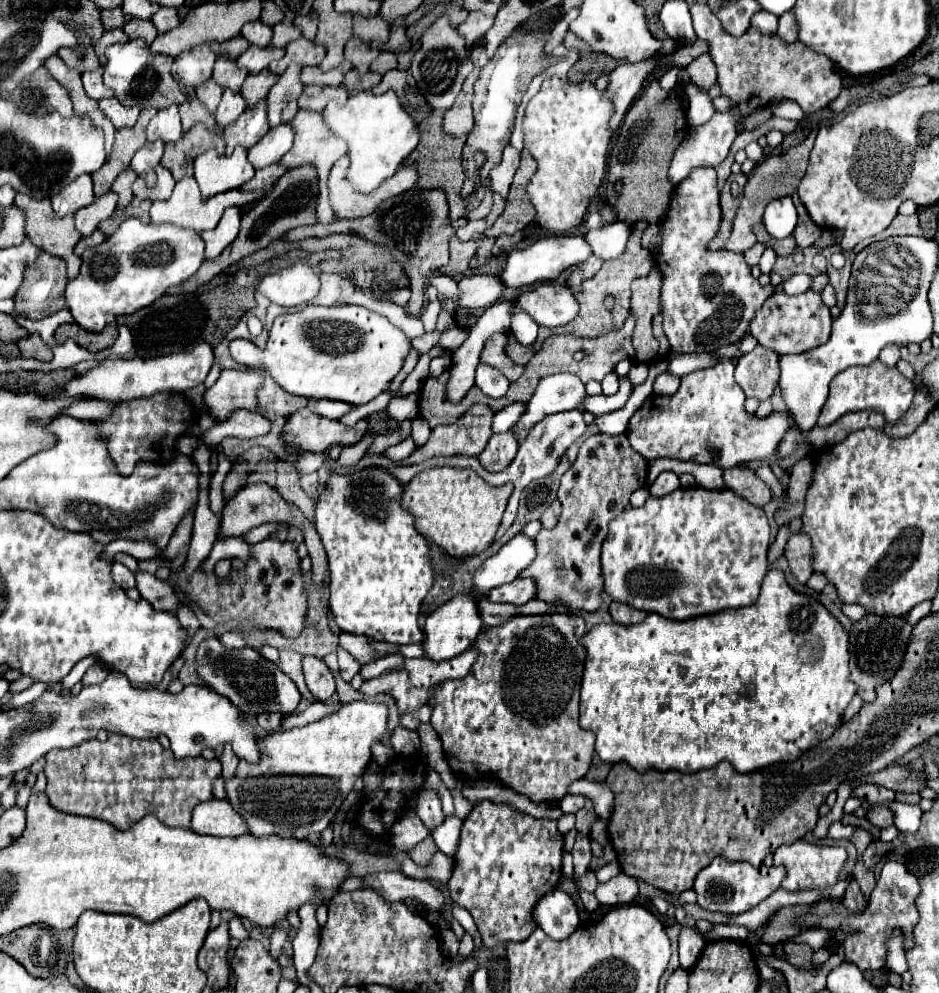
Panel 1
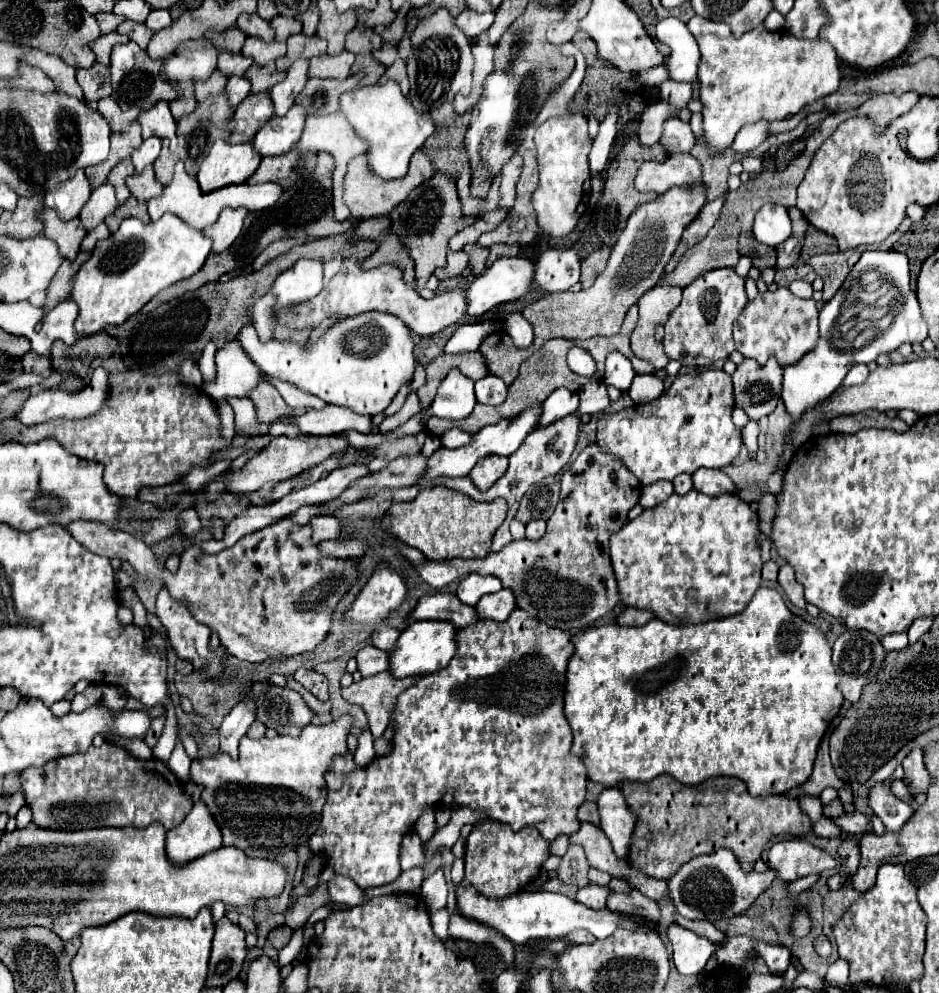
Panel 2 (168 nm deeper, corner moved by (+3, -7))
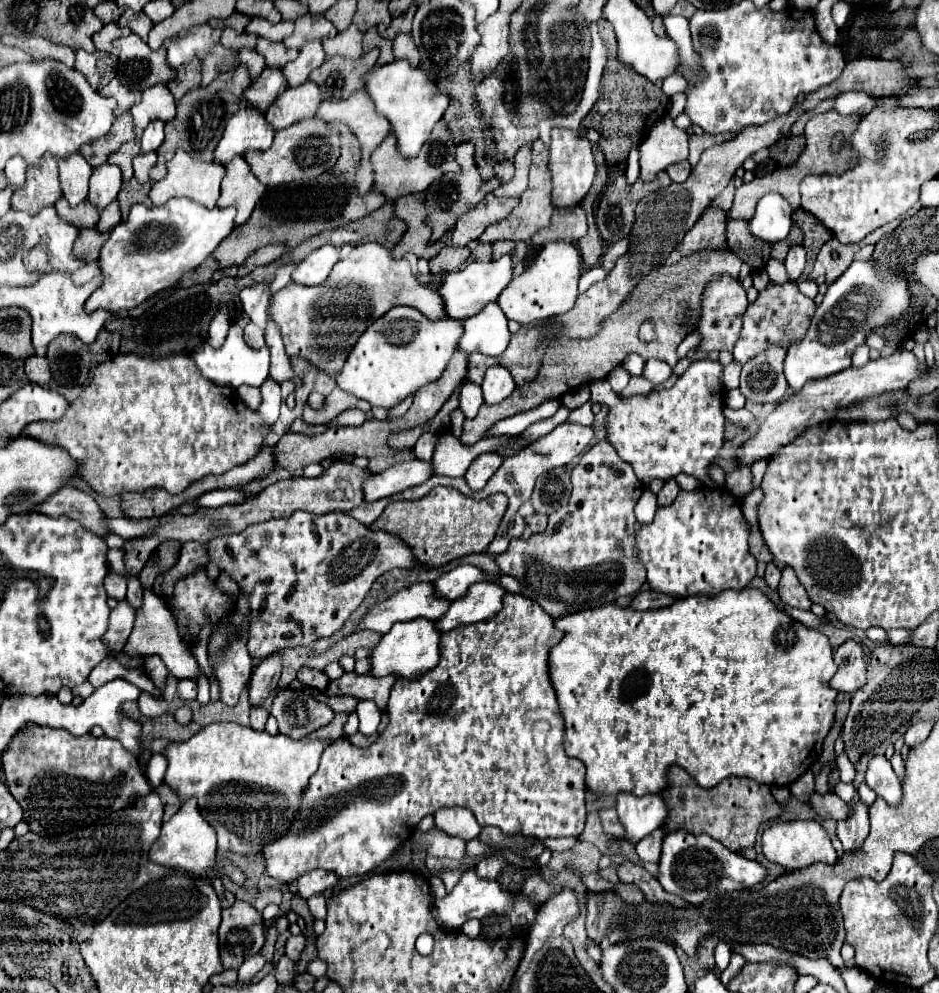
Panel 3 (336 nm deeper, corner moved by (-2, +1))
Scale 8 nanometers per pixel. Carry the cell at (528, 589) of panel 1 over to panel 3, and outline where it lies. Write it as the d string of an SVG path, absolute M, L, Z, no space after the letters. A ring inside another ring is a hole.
M477 582L469 588L469 594L455 600L447 614L437 620L437 628L447 632L457 628L459 624L473 624L481 620L493 618L493 614L501 612L501 598L505 596L505 588L491 582Z

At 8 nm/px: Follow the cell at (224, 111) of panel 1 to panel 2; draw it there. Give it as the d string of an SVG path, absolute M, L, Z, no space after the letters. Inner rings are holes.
M232 76L226 86L230 104L236 108L250 94L250 80L246 76Z

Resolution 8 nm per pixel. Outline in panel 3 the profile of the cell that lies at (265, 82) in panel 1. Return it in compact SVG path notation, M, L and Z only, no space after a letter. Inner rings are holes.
M265 38L257 40L255 50L265 58L265 64L273 66L273 68L283 68L287 62L291 62L299 54L297 50L287 50L283 44L275 44L275 42L269 42Z

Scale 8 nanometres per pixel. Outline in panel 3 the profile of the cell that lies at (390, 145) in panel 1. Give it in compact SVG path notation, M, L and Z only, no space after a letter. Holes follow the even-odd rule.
M395 60L387 66L373 68L365 76L365 92L369 98L373 98L377 114L389 120L391 134L397 140L397 150L401 158L407 160L419 154L423 142L429 138L431 130L449 106L449 96L441 94L437 86L425 76L425 72L421 68L411 68L407 60Z

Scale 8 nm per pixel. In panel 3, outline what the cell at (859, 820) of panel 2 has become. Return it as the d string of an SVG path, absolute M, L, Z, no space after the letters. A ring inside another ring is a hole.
M817 792L811 796L811 808L823 820L845 820L845 818L849 818L849 810L851 810L851 806L847 802L843 802L837 794L819 796Z

